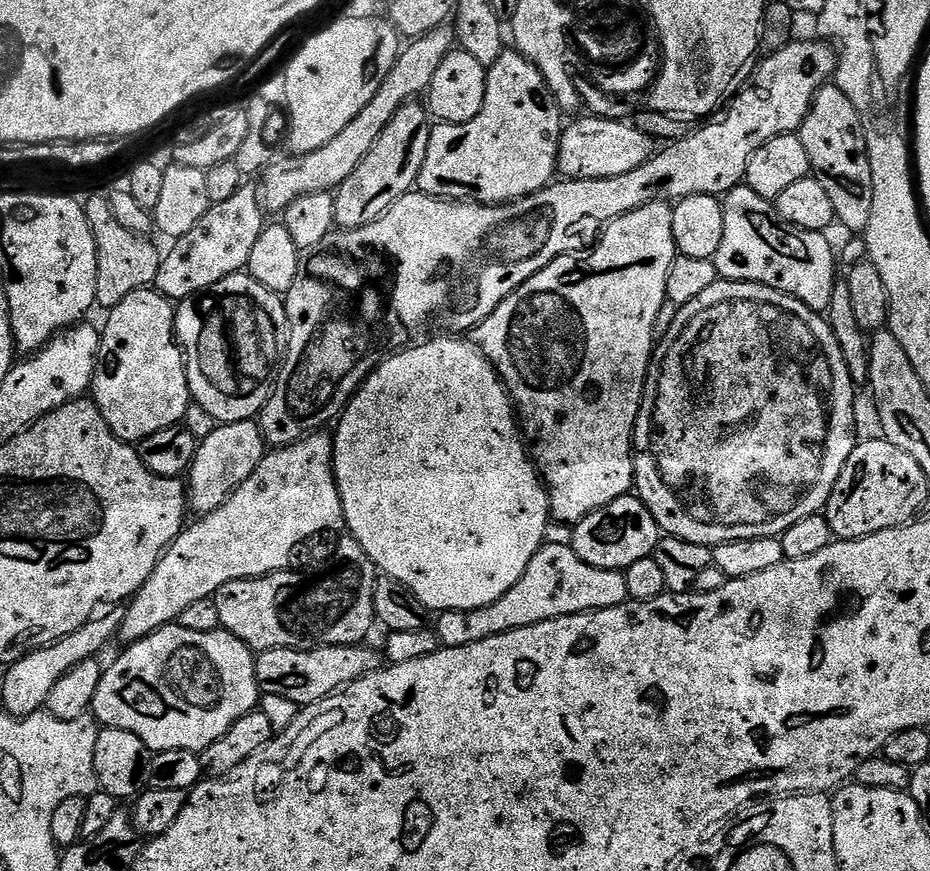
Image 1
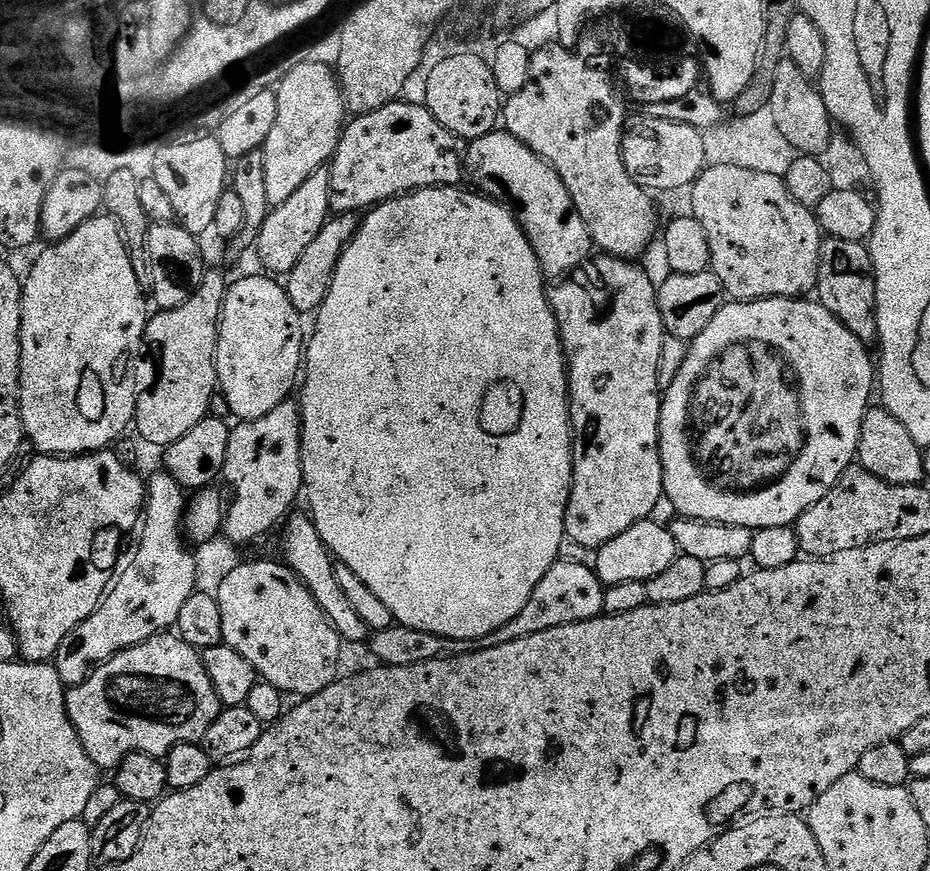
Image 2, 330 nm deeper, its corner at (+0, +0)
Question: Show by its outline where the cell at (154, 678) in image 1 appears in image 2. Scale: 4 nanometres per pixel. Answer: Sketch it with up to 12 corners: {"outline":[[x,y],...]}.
{"outline":[[152,636],[69,687],[101,770],[203,741],[222,705],[203,655]]}

